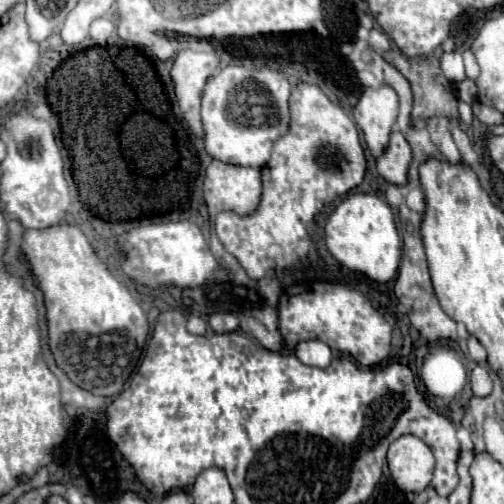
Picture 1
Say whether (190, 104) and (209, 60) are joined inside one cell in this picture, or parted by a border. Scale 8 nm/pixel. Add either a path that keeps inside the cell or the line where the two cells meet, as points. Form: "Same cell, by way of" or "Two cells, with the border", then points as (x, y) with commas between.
Same cell, by way of (196, 65)

